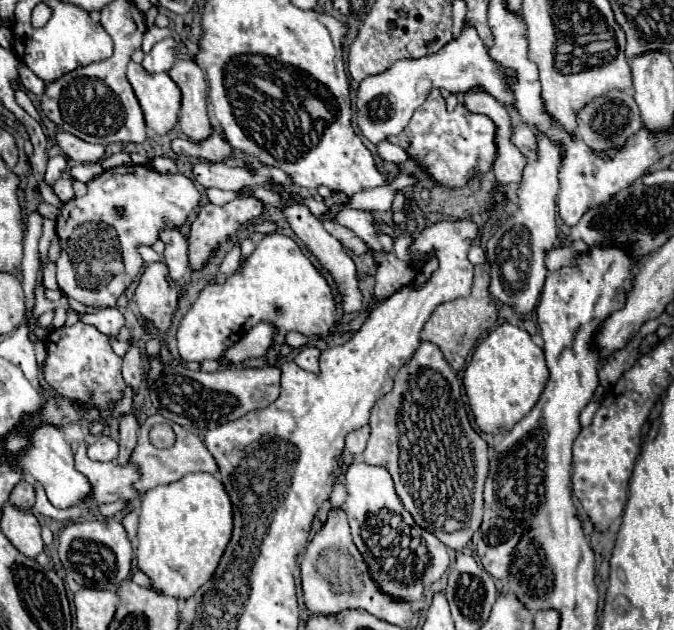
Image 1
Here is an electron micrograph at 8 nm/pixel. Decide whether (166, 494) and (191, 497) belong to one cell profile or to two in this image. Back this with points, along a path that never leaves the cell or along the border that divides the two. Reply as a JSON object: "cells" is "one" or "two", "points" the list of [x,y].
{"cells":"one","points":[[178,494]]}

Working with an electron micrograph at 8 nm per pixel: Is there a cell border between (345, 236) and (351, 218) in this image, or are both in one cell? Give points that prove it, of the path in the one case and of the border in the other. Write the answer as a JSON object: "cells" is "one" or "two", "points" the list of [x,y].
{"cells":"two","points":[[339,225],[347,227],[357,237],[360,237],[370,250]]}

